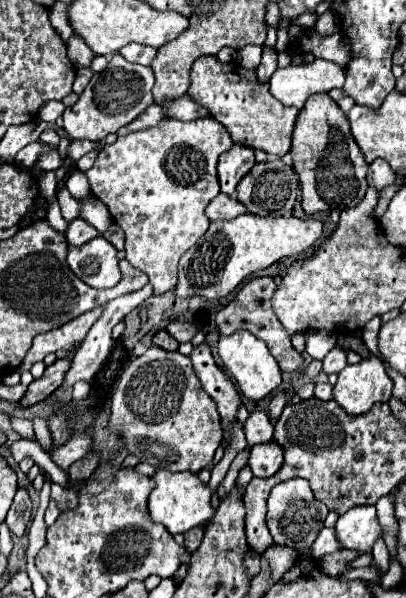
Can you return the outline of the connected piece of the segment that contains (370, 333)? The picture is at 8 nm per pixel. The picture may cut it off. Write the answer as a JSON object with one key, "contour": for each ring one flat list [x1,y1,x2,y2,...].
{"contour":[[376,316,374,320,370,320,370,324,366,324,366,328,362,332,362,340,364,340,364,344,368,346,368,350,374,356,378,356,378,358,382,358,386,362,386,358,378,352,378,332,380,332,380,318]]}

